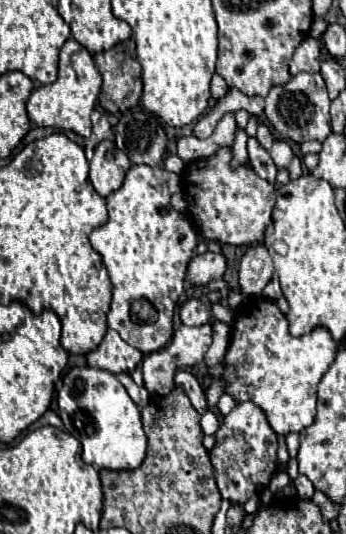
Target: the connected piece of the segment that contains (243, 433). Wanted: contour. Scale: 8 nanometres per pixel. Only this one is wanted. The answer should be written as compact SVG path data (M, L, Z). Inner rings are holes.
M254 402L236 404L232 412L224 416L222 426L216 432L216 444L210 450L214 476L222 498L230 500L232 504L244 504L252 496L262 494L276 472L276 448L276 432L270 428L266 414Z

